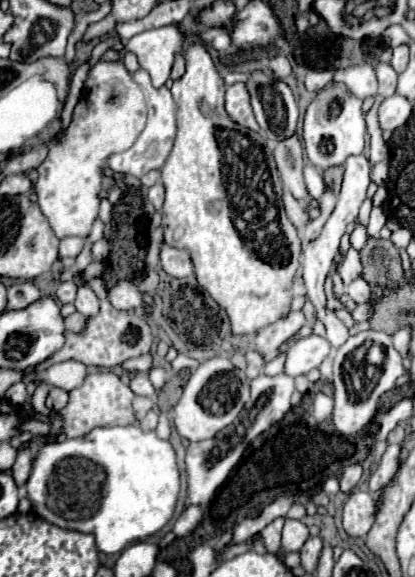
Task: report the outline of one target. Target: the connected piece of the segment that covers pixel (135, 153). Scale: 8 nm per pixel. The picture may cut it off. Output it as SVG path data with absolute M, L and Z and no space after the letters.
M145 70L135 72L133 78L135 78L135 82L139 82L139 86L143 88L143 92L147 96L147 126L129 150L125 150L121 154L113 154L107 164L109 164L109 168L113 168L113 172L123 172L123 174L131 174L131 176L141 178L149 170L161 168L173 148L173 140L175 140L175 132L177 132L175 130L175 102L173 102L169 88L165 88L165 86L159 90L153 88L151 78Z

